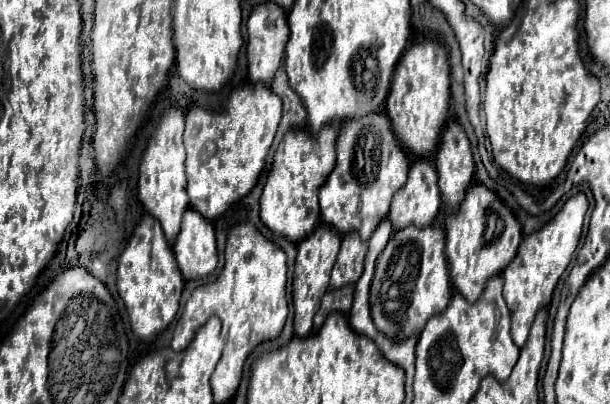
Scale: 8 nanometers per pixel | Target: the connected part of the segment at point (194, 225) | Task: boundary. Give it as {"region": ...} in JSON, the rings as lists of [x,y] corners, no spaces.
{"region":[[[187,208],[181,222],[181,232],[177,234],[173,246],[173,254],[181,268],[181,274],[187,280],[209,276],[217,266],[213,222],[209,222],[197,210]]]}

